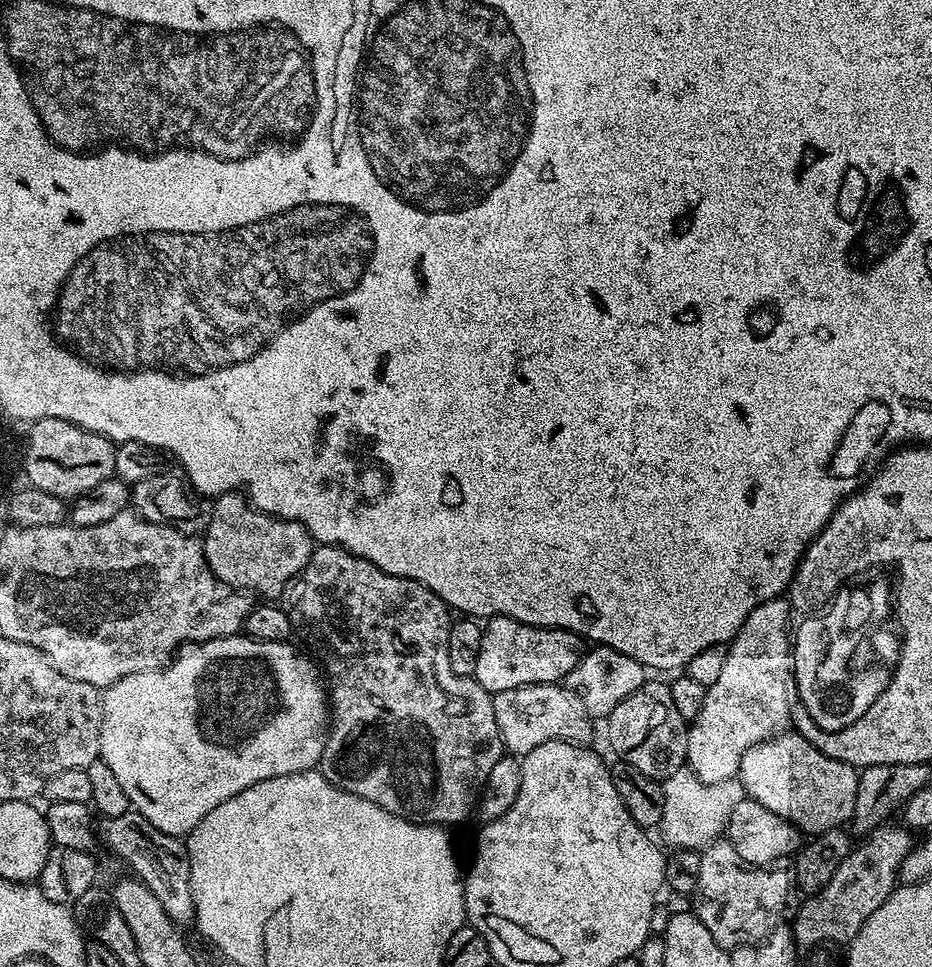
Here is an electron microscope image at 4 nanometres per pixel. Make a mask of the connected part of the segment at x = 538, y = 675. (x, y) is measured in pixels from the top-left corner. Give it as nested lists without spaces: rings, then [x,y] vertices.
[[[493,616],[483,629],[474,679],[490,694],[527,684],[560,684],[567,681],[582,655],[581,637],[561,628],[539,628],[514,618]]]

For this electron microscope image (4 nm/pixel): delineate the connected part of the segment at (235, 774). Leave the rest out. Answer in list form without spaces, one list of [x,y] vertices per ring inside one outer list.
[[[247,634],[223,636],[217,640],[204,640],[200,644],[185,644],[179,649],[175,659],[167,666],[157,668],[155,672],[130,674],[126,678],[114,682],[109,688],[103,689],[100,759],[106,762],[106,766],[110,766],[114,778],[118,778],[122,790],[126,790],[129,805],[135,811],[142,813],[155,828],[162,830],[162,834],[177,838],[187,837],[188,833],[194,830],[194,826],[198,826],[198,822],[202,822],[202,818],[206,818],[206,814],[210,814],[210,810],[214,810],[214,806],[222,806],[222,802],[226,802],[226,798],[234,798],[234,794],[238,794],[258,782],[266,782],[275,776],[310,772],[319,765],[324,753],[324,744],[328,741],[330,700],[326,695],[325,685],[318,675],[317,665],[299,647],[296,649],[291,648],[292,646],[288,642],[253,640]]]

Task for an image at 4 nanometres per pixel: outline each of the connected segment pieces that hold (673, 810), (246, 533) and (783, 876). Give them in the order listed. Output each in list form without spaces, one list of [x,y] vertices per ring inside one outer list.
[[[684,770],[667,776],[662,782],[662,787],[664,805],[658,833],[660,832],[661,841],[665,845],[671,840],[696,840],[696,832],[712,832],[719,837],[725,831],[734,806],[738,806],[738,802],[746,794],[739,779],[733,778],[713,784],[701,784],[699,780],[690,778],[689,773]]]
[[[223,492],[221,496],[215,497],[212,517],[202,533],[202,543],[206,562],[220,583],[248,594],[257,592],[260,598],[283,597],[285,587],[304,569],[306,562],[312,557],[314,547],[312,536],[304,524],[260,512],[240,492]]]
[[[727,838],[711,841],[699,856],[694,868],[696,888],[708,900],[695,901],[694,914],[718,946],[731,950],[761,940],[785,919],[784,911],[793,907],[794,880],[789,869],[780,868],[784,866],[747,864]]]

